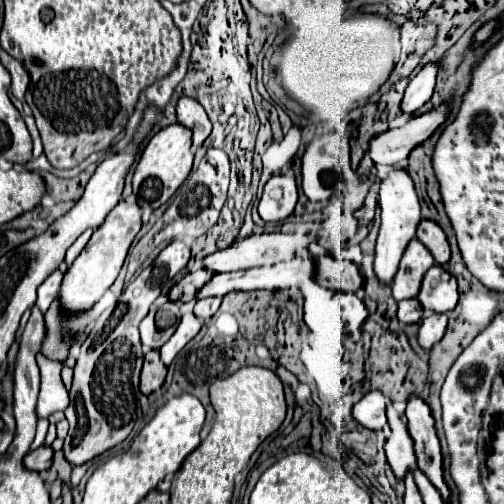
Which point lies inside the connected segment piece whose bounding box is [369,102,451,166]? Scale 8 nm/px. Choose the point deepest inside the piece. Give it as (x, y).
(391, 148)

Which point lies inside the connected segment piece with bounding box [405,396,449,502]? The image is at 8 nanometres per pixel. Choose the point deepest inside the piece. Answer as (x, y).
(420, 423)

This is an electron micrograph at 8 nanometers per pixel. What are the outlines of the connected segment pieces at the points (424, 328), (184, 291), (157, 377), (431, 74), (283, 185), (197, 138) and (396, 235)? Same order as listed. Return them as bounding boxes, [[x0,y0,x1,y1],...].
[[417,312,447,350],[169,268,213,302],[139,350,167,396],[401,64,437,116],[259,174,297,222],[177,96,211,146],[375,168,423,284]]

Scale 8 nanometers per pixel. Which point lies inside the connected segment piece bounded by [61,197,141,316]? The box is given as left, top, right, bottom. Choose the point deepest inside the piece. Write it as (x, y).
(95, 269)

